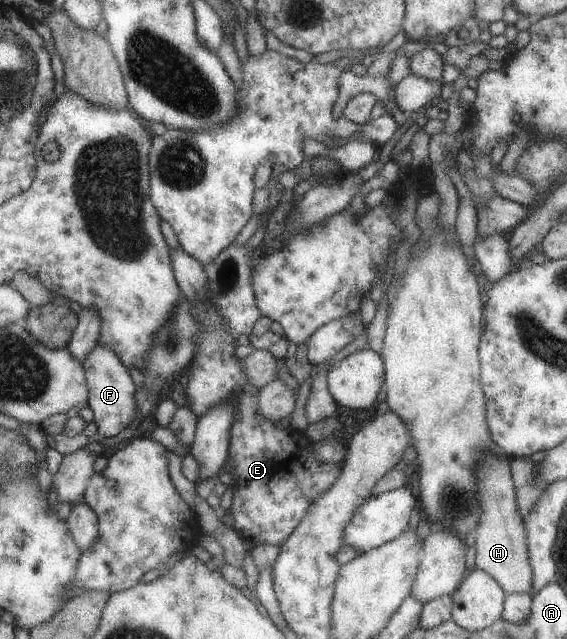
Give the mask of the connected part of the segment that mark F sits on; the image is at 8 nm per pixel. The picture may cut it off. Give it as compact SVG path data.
M96 340L94 348L88 352L88 356L82 360L81 364L86 390L88 390L86 407L92 410L98 434L101 434L104 439L118 436L121 432L131 434L132 418L136 416L136 401L134 400L136 387L132 383L128 370L118 360L116 352L112 352L112 348L104 344L98 344Z

